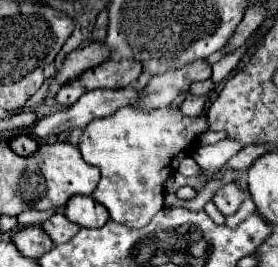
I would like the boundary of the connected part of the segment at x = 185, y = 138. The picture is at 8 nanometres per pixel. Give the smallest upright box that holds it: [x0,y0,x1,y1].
[79,106,207,228]

